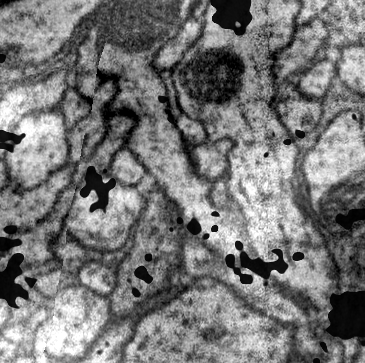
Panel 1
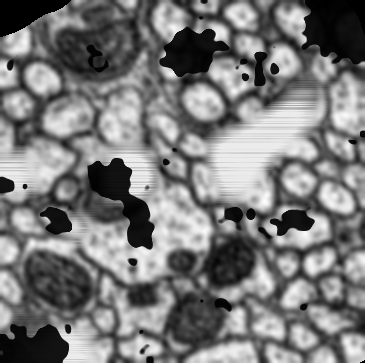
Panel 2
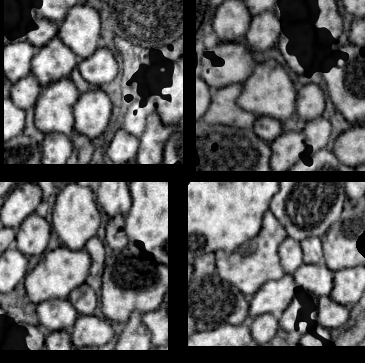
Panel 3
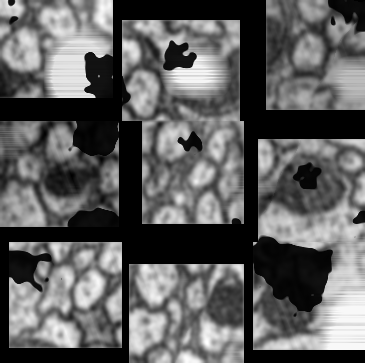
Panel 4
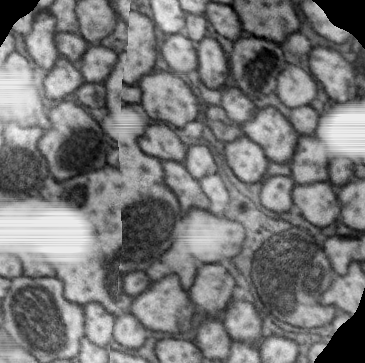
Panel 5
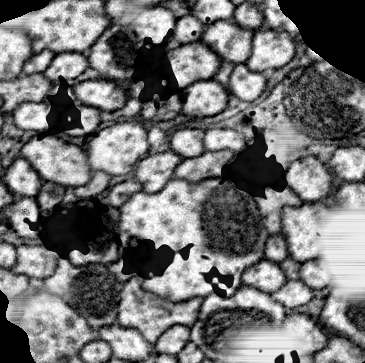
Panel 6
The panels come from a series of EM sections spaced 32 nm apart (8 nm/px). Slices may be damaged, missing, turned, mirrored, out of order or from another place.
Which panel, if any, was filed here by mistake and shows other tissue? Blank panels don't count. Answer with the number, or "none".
1

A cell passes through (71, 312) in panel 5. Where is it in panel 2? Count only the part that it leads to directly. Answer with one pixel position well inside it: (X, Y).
(52, 271)

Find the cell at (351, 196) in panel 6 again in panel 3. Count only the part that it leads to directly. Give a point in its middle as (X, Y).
(264, 30)

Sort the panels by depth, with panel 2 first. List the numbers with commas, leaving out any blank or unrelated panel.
2, 4, 3, 5, 6

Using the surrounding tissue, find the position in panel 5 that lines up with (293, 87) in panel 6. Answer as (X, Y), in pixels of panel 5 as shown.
(291, 238)

